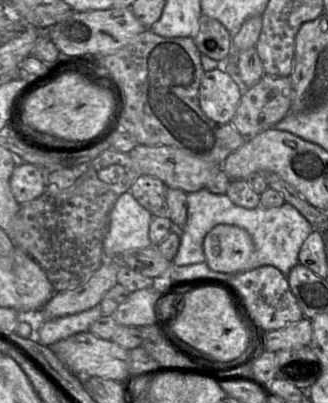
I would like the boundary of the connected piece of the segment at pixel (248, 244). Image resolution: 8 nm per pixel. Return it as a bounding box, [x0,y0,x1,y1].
[203,224,255,274]

